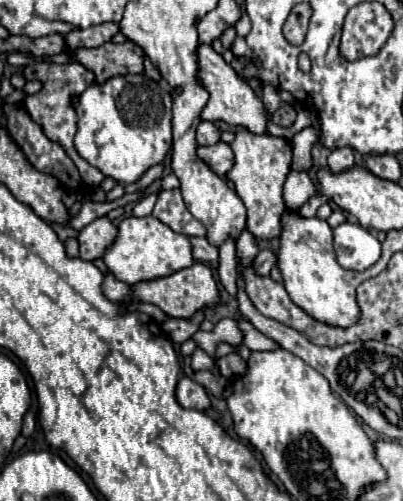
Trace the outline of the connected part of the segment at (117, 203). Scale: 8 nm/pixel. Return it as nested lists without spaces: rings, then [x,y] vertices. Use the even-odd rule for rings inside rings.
[[[139,190],[132,194],[125,194],[123,197],[115,199],[115,201],[103,201],[103,203],[97,203],[97,201],[87,201],[87,203],[83,203],[81,211],[79,211],[75,217],[69,217],[67,225],[79,231],[79,229],[83,229],[87,223],[91,223],[93,219],[107,215],[111,209],[125,207],[128,203],[137,201],[141,198],[143,192],[144,190]]]

